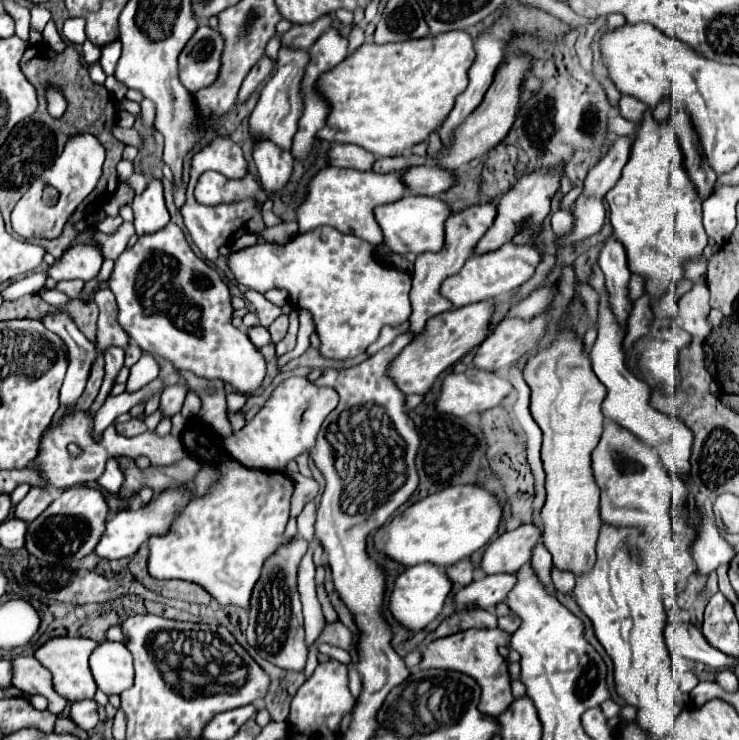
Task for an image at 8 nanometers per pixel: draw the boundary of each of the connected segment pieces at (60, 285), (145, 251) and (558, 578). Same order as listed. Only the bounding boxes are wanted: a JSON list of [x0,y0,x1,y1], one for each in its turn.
[[55,280,83,298],[107,222,267,396],[553,568,575,594]]

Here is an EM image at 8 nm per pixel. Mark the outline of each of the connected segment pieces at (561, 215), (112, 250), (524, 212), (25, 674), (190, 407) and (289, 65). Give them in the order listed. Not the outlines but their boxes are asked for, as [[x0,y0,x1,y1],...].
[[551,210,573,236],[99,222,135,254],[473,168,559,254],[13,656,67,714],[181,394,201,419],[249,48,309,150]]

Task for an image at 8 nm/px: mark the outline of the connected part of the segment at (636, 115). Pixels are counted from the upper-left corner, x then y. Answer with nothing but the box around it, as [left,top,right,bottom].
[619,98,647,122]

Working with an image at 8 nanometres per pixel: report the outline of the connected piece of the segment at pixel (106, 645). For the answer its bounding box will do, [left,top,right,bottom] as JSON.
[91,642,133,694]

